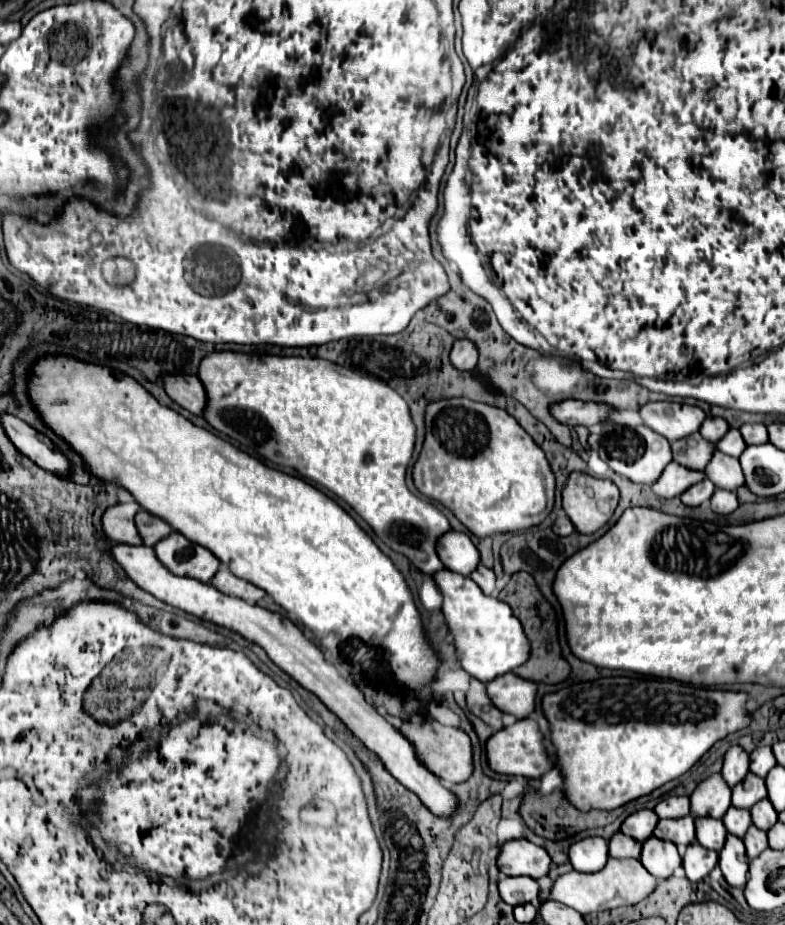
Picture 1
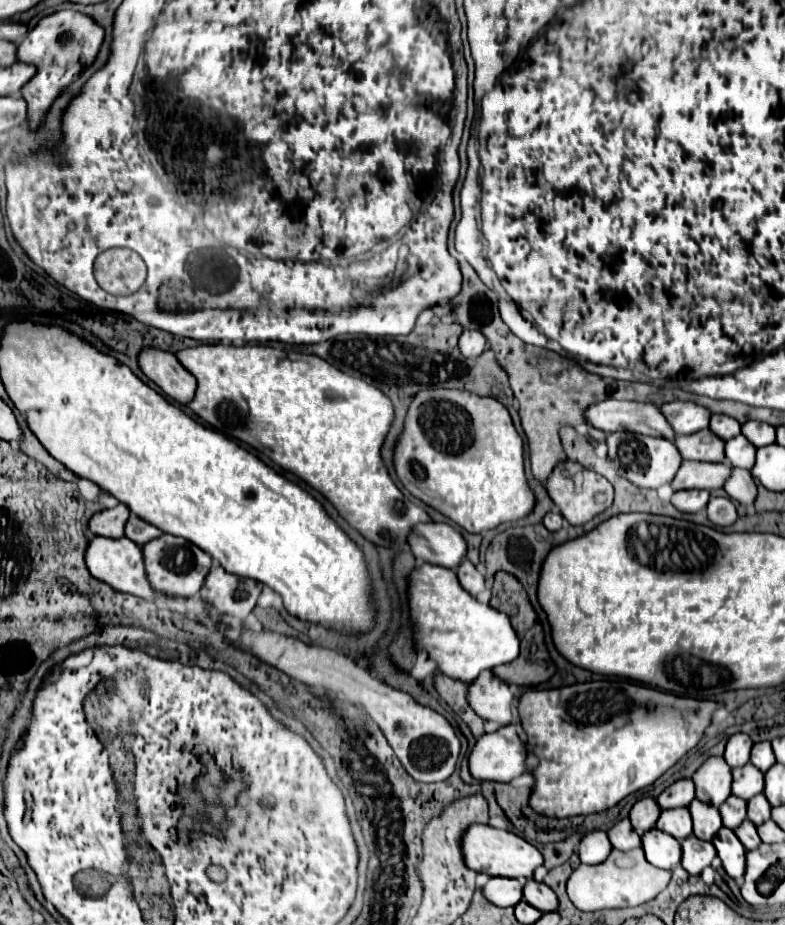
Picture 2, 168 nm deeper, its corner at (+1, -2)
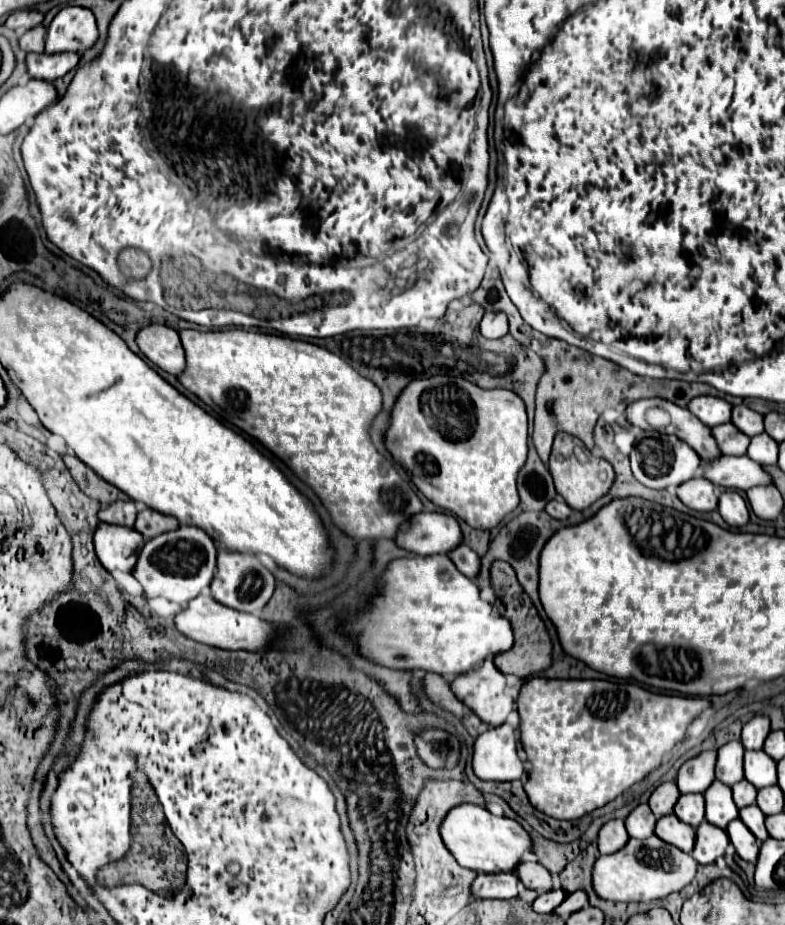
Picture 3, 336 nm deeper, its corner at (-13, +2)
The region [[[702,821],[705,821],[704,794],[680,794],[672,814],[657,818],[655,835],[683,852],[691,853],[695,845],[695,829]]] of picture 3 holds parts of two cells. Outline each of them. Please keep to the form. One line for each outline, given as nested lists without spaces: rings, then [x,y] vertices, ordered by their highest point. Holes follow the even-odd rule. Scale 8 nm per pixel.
[[[703,793],[680,794],[673,812],[678,820],[697,829],[705,821],[705,797]]]
[[[674,812],[671,815],[657,818],[655,835],[685,853],[691,853],[694,849],[695,829],[678,820]]]

